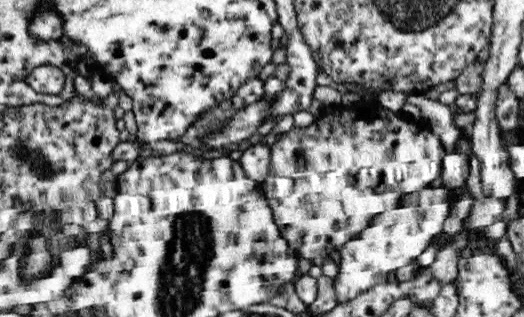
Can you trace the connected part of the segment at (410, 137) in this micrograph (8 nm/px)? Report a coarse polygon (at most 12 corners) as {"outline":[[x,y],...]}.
{"outline":[[364,101],[271,147],[290,247],[333,248],[440,179],[429,128]]}

